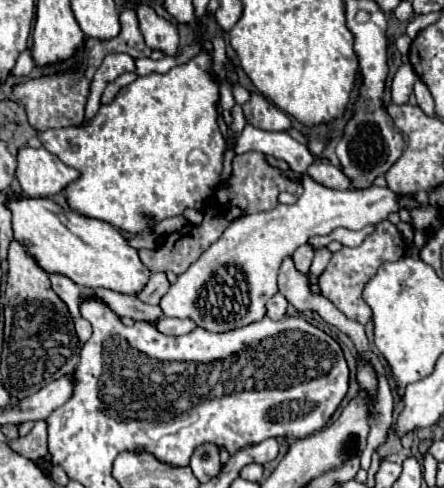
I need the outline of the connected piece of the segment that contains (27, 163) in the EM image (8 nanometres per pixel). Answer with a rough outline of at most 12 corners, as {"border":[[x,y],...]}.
{"border":[[44,147],[18,151],[28,197],[50,197],[80,179]]}

